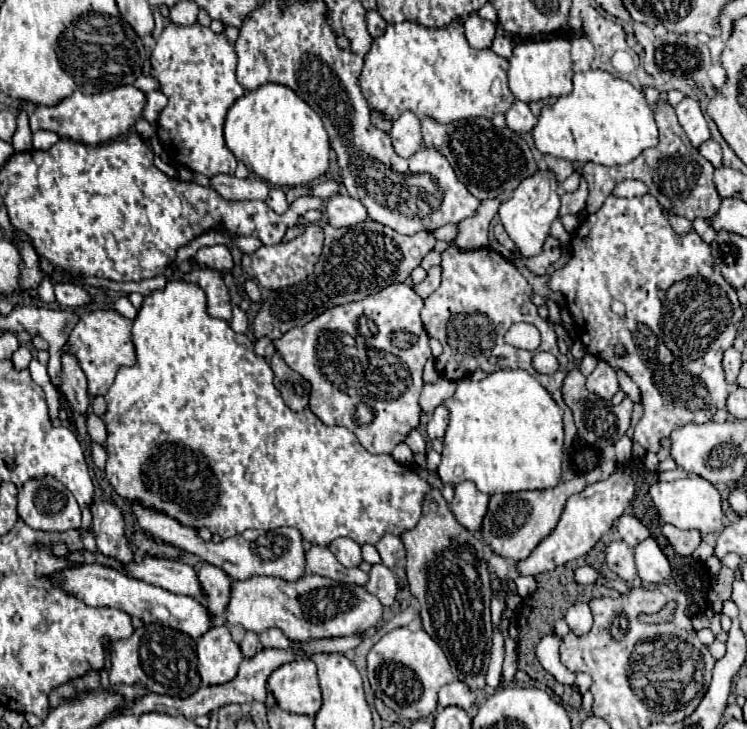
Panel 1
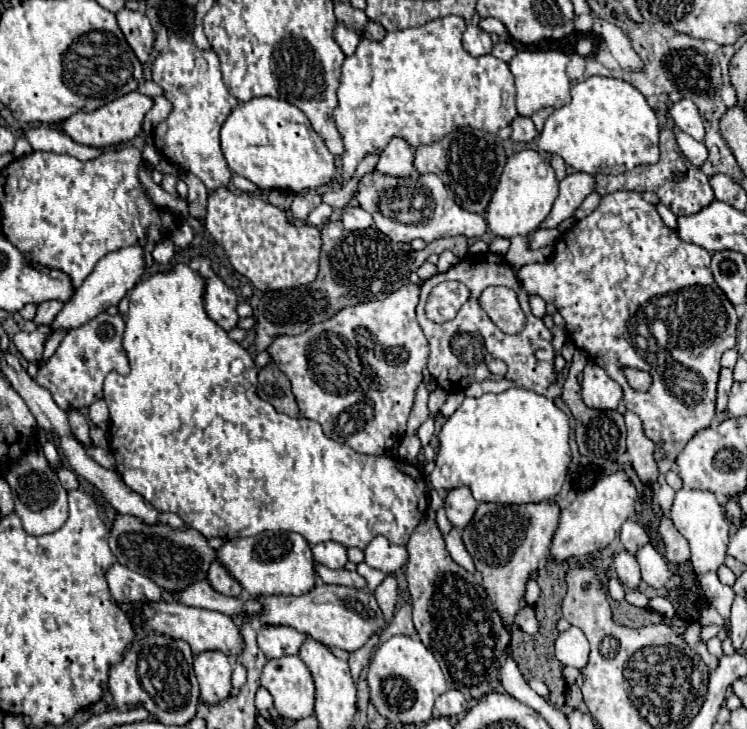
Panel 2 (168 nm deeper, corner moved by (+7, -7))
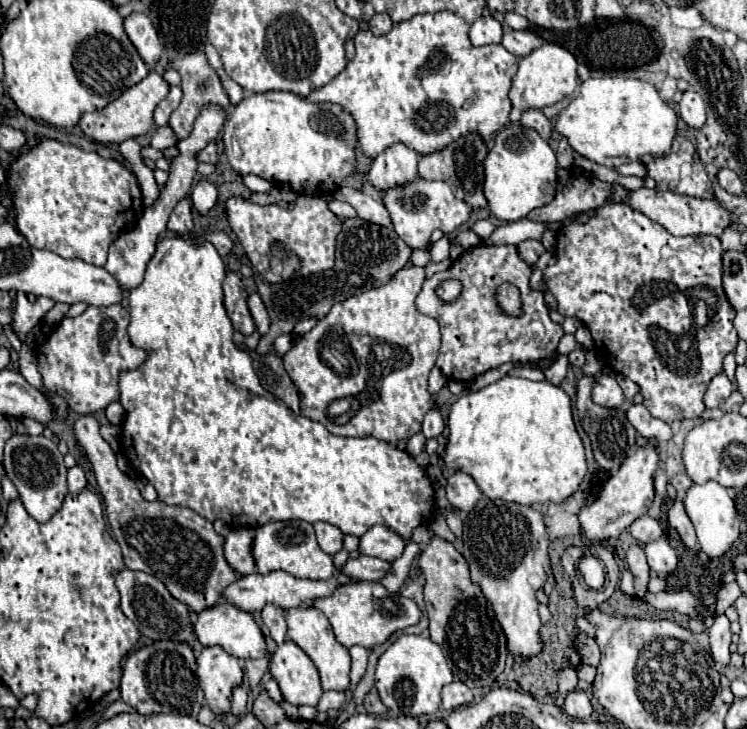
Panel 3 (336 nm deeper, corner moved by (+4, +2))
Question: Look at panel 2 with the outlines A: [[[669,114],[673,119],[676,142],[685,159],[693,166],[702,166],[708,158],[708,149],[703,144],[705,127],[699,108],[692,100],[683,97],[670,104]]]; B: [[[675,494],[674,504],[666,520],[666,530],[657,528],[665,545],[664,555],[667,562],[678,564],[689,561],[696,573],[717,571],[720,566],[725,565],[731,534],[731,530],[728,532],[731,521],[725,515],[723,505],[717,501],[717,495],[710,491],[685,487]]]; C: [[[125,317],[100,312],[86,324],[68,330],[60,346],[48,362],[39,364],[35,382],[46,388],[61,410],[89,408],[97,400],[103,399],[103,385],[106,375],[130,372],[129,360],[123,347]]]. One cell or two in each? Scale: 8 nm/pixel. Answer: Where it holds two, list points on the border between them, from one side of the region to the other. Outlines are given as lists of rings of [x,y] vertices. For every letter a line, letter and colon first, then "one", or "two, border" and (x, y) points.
A: two, border (674, 126), (679, 127), (702, 142)
B: two, border (668, 520), (687, 542), (690, 550), (689, 561)
C: one

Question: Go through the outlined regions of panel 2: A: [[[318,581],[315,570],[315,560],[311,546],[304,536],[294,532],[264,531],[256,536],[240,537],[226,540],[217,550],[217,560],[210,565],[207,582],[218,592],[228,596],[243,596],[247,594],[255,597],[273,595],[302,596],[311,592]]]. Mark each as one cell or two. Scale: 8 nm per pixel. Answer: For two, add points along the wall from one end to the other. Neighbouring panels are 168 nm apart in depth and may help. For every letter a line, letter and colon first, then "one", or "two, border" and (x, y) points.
A: two, border (217, 560), (241, 585), (244, 593)

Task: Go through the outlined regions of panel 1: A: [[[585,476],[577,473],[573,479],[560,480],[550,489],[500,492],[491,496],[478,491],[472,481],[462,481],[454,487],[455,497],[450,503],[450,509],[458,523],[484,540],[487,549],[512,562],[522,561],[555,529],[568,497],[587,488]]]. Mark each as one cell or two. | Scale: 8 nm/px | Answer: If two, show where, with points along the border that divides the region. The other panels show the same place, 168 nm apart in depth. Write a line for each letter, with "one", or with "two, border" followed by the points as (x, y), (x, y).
A: two, border (490, 496), (486, 512), (482, 518), (479, 534)

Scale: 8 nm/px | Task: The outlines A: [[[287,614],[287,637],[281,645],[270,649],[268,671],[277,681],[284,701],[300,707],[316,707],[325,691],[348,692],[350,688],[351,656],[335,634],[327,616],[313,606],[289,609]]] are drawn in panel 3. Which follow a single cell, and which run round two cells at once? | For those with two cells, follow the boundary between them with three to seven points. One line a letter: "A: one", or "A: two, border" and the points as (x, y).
A: two, border (288, 640), (292, 640), (314, 664), (318, 670), (321, 688), (324, 691)

